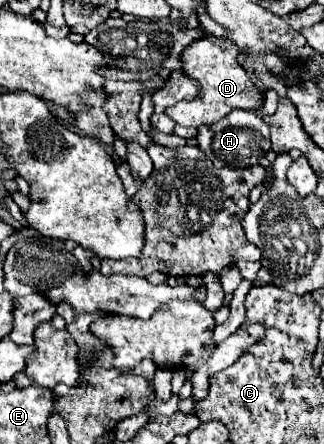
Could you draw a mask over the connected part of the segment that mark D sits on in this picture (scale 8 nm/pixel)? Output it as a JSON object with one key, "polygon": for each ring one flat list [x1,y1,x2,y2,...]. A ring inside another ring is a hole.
{"polygon":[[202,37,200,41,194,41,188,45,182,53,184,59,184,73,188,77,196,79,202,85,202,91,192,99,192,101,182,101,174,107,170,107,166,113,182,127,202,127,202,125,212,125,226,117,234,109,244,109,244,111,260,111,262,107,262,93,258,87,252,83,248,73,236,63,238,51,234,49,234,43,230,39,218,39,218,37]]}

